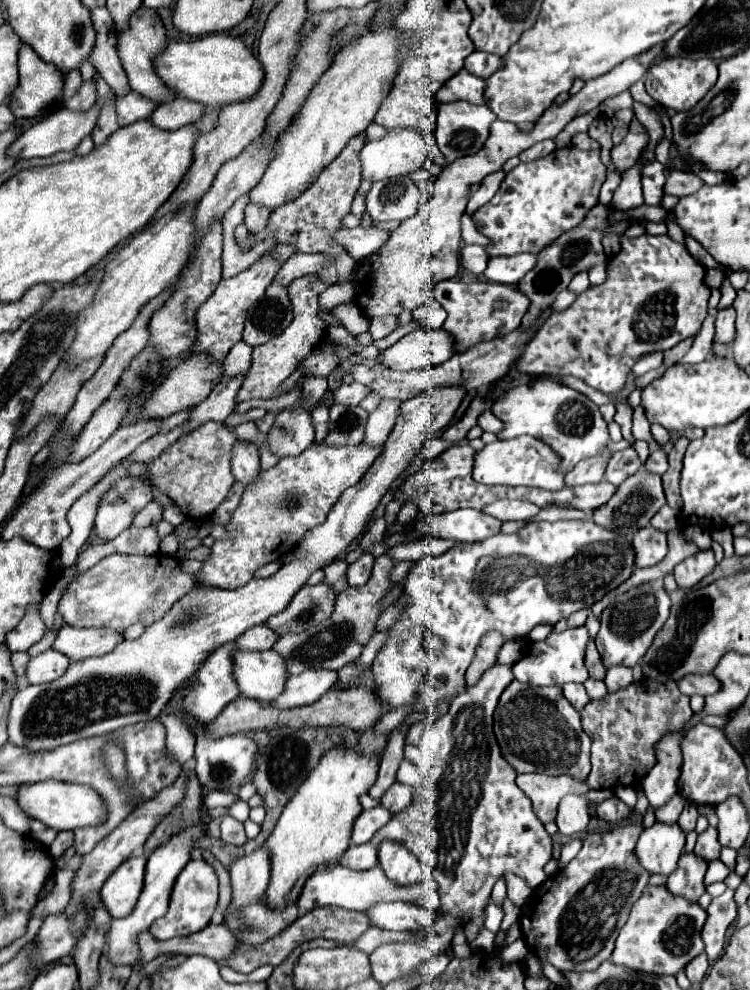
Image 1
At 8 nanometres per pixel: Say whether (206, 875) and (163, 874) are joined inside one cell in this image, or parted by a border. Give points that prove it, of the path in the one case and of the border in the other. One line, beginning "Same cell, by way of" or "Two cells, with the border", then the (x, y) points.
Two cells, with the border (149, 930), (152, 923), (156, 922), (156, 919), (163, 917), (167, 913), (174, 881), (178, 878), (179, 872), (184, 869), (185, 864), (191, 859)

